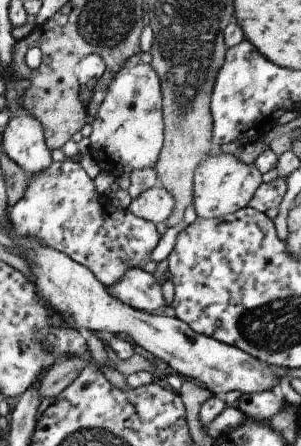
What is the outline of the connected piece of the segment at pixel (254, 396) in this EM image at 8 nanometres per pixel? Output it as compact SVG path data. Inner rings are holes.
M260 391L243 394L233 405L246 417L265 420L274 416L281 409L284 402L279 393L275 391Z

